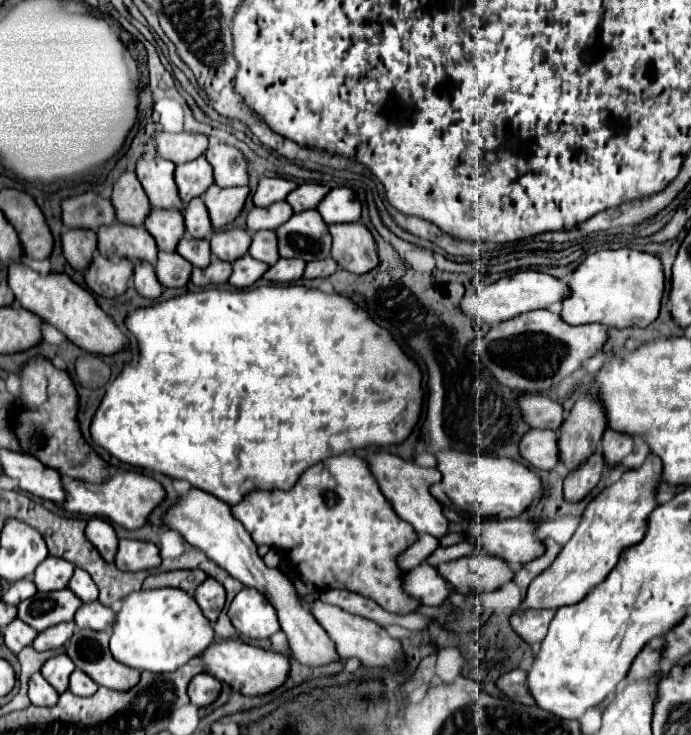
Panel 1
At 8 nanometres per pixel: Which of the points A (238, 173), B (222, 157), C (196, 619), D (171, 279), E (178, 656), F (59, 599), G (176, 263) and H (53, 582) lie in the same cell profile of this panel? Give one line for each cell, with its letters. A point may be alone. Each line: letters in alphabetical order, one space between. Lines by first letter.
A B
C E
D G
F
H

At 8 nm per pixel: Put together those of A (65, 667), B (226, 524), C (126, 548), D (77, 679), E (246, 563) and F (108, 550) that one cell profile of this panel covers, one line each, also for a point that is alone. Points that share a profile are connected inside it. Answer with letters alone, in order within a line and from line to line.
A
B E
C
D
F

